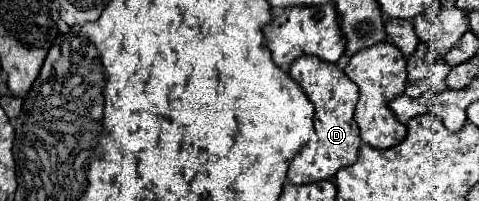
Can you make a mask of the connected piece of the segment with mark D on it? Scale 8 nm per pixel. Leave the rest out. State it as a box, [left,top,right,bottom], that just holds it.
[288,55,362,185]

